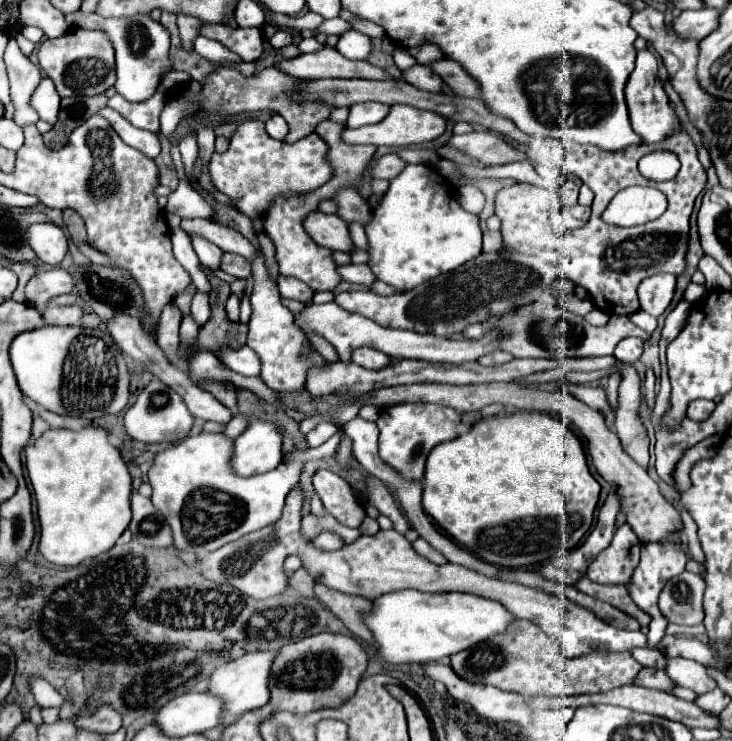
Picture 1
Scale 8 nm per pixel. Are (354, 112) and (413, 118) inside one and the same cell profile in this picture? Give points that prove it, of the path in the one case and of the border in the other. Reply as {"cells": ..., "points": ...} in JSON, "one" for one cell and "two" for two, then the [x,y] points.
{"cells":"two","points":[[346,128],[356,129],[364,127],[365,125],[374,125],[380,123],[389,114],[390,106]]}

